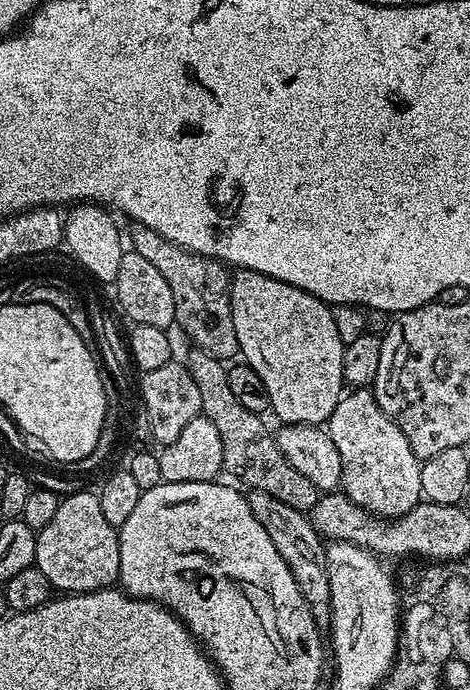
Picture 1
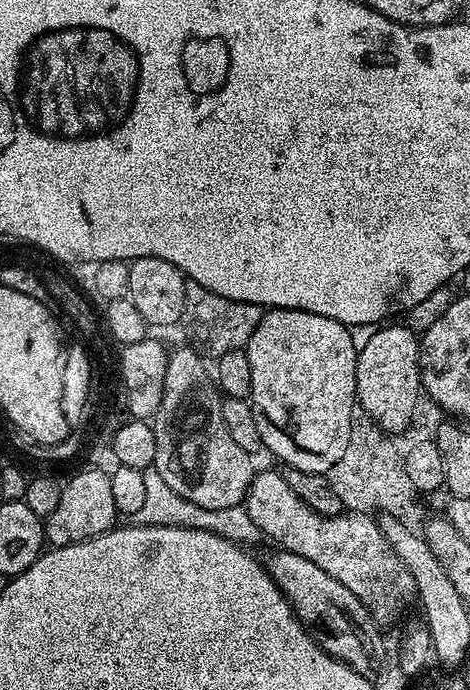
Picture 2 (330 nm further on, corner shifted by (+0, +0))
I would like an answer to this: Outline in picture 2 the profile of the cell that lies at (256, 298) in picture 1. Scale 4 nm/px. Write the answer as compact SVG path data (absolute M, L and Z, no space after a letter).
M274 308L265 311L264 316L258 322L254 334L250 338L246 349L250 358L250 378L252 379L252 395L250 403L254 410L254 418L258 422L258 434L260 435L261 445L265 449L269 448L278 459L281 465L306 470L307 472L319 472L326 474L338 458L346 451L346 442L350 442L350 430L354 423L354 417L357 415L358 405L356 403L356 354L358 346L352 341L352 333L349 325L338 322L334 318L326 318L322 314L314 314L306 310L297 308Z

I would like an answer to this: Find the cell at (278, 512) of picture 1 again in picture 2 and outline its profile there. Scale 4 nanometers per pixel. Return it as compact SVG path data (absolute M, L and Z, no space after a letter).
M191 346L183 347L173 347L168 353L162 406L158 406L150 421L158 446L154 466L166 486L182 494L182 498L190 498L190 502L205 510L226 510L243 504L258 468L252 465L253 453L242 450L230 438L226 422L222 422L222 396L210 375L209 365L208 368L204 365L205 357Z

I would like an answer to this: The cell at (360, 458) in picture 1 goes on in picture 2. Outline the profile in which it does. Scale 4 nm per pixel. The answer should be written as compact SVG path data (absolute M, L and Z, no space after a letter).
M400 322L373 330L370 342L359 345L356 354L356 403L359 411L365 412L368 415L365 417L371 418L389 434L396 434L399 428L407 426L408 416L415 414L420 396L422 400L420 341L411 328L396 323Z

